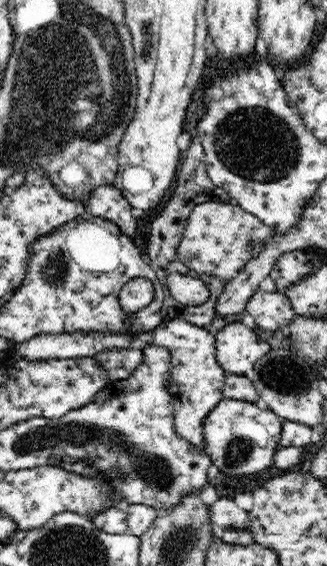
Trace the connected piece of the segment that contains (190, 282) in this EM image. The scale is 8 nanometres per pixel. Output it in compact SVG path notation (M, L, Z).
M173 273L167 278L166 286L175 302L184 306L198 306L205 303L210 296L210 291L204 281L199 277L188 277Z

